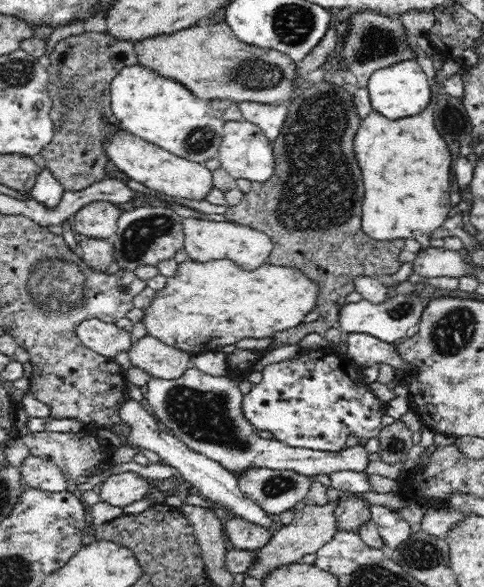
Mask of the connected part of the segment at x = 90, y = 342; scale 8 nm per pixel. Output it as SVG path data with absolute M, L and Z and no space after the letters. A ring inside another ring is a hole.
M96 318L81 321L73 330L84 347L104 357L114 358L132 345L130 333Z

